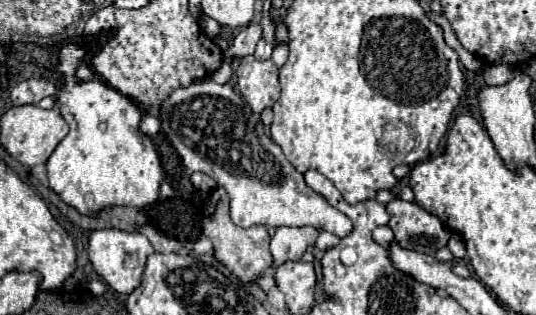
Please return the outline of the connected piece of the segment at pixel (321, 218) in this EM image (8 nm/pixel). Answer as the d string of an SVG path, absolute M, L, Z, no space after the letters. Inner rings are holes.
M201 79L191 83L185 89L175 89L171 97L161 105L161 127L171 139L173 147L183 159L183 165L189 171L201 171L213 177L217 183L225 187L231 197L231 219L239 227L251 225L267 225L267 227L315 227L329 231L337 237L347 237L353 231L353 223L347 215L337 211L333 205L327 203L323 195L313 191L305 181L303 175L285 159L281 147L265 135L263 123L253 117L249 105L237 95L231 85L219 85L211 79Z

